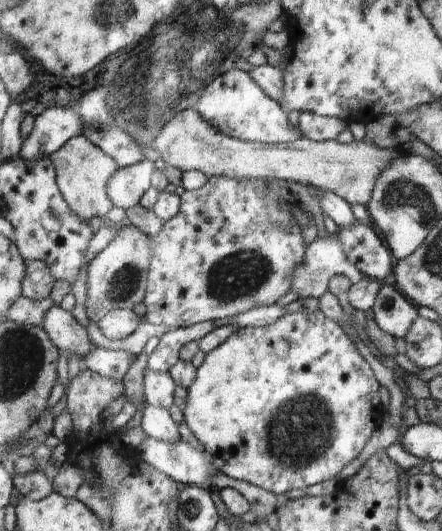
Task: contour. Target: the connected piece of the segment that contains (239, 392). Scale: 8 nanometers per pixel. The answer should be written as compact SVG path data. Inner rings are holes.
M321 310L316 312L287 313L277 322L264 327L239 327L223 344L208 352L203 364L196 369L195 378L188 388L185 404L184 422L191 428L200 446L205 448L214 468L238 481L245 481L276 495L284 495L295 488L305 488L323 480L336 478L337 474L361 454L371 434L377 430L377 426L385 419L387 412L379 402L379 384L369 368L369 364L361 358L361 354L355 354L354 342L347 338L333 320L326 317Z

